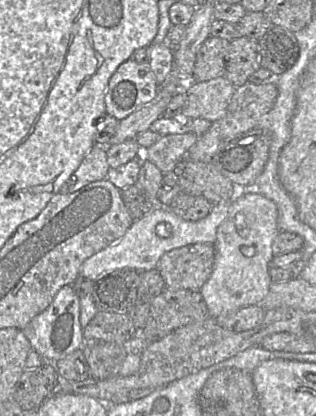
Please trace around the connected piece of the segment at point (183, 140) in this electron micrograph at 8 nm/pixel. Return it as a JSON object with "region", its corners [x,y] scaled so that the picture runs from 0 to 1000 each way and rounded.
{"region":[[[608,317],[506,327],[494,344],[449,361],[449,377],[487,392],[516,416],[547,413],[623,337]]]}

